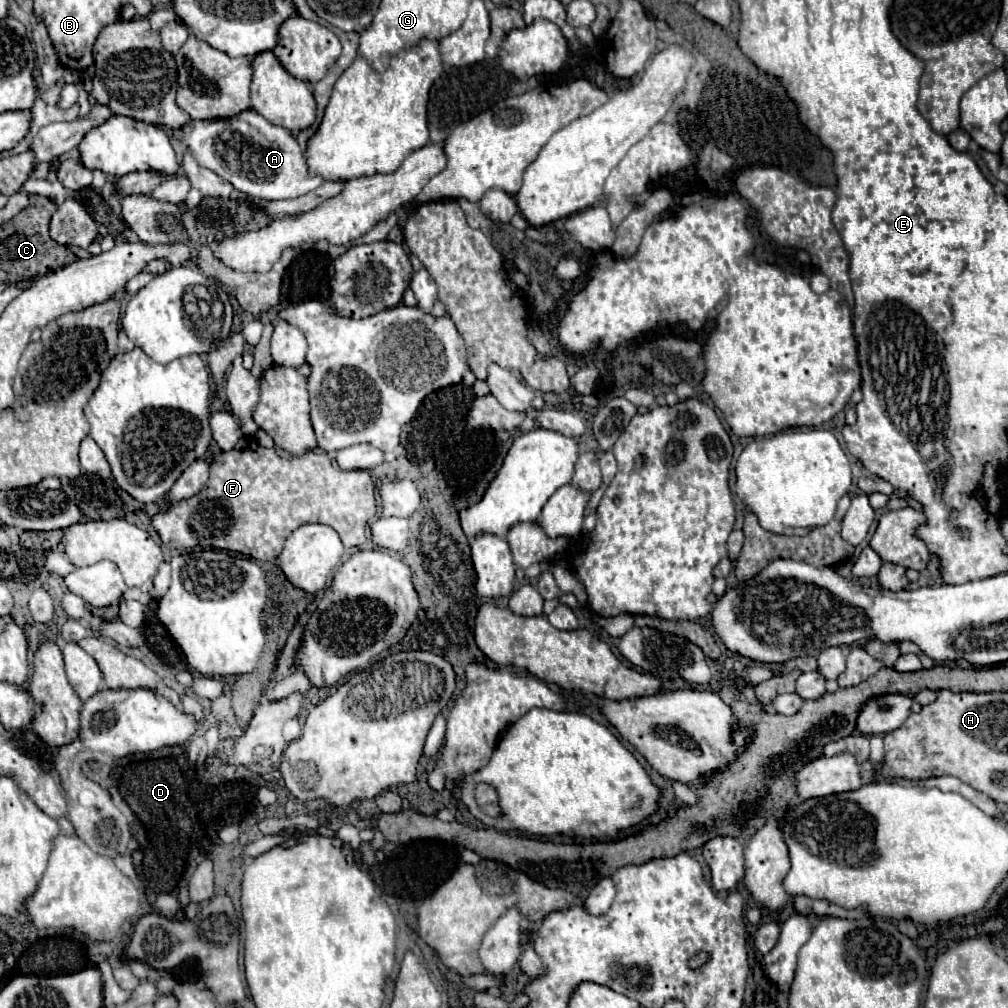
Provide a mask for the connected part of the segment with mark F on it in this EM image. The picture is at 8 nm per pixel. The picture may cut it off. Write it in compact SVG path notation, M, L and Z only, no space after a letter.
M254 436L242 438L236 448L212 456L210 478L206 486L188 500L170 504L168 510L156 512L152 516L152 528L160 534L162 542L168 548L218 548L248 554L256 560L274 560L284 548L284 540L300 528L302 524L320 522L328 524L340 534L340 540L346 548L358 548L366 542L366 526L376 516L376 496L374 484L368 470L340 470L334 468L328 454L308 452L304 456L282 458L274 448L258 446Z

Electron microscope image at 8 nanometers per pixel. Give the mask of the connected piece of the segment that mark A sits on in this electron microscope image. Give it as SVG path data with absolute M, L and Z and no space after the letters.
M244 110L232 118L224 120L192 120L178 128L178 136L184 142L186 150L196 158L196 162L204 168L210 168L230 184L234 184L236 190L256 198L256 200L286 200L286 198L298 198L308 194L312 188L318 188L324 180L320 176L308 176L306 156L294 136L282 128L270 124L264 116L260 116L254 110Z

